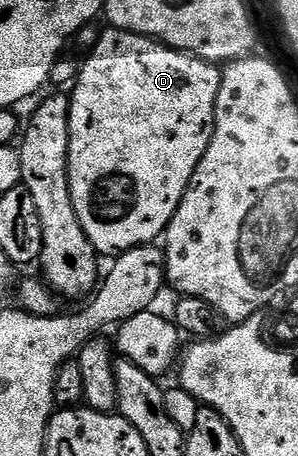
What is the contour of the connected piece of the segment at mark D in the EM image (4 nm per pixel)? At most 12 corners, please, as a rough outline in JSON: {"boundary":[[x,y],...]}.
{"boundary":[[105,28],[69,94],[98,255],[156,243],[213,139],[221,70]]}

